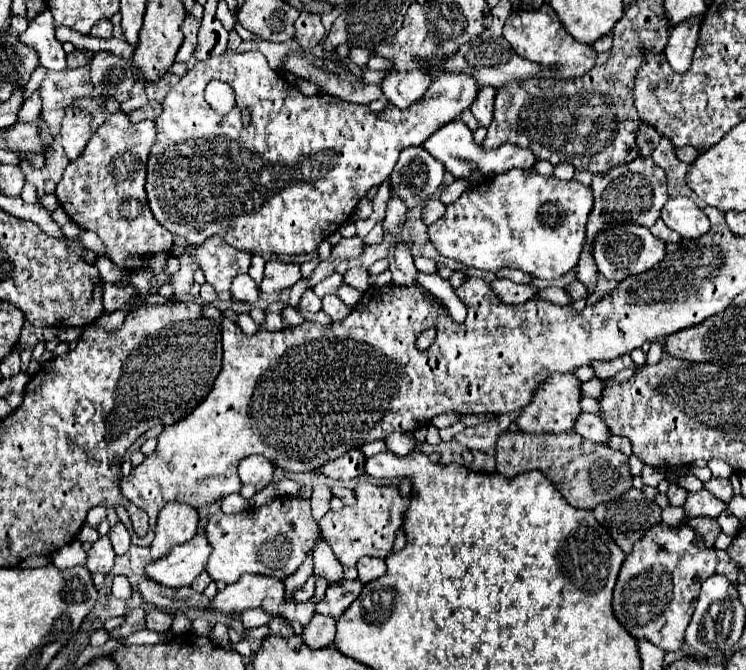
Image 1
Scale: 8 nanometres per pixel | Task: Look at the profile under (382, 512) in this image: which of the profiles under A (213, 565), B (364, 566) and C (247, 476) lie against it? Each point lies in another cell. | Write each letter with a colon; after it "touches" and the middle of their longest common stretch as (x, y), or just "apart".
A: touches (319, 528)
B: touches (369, 556)
C: apart

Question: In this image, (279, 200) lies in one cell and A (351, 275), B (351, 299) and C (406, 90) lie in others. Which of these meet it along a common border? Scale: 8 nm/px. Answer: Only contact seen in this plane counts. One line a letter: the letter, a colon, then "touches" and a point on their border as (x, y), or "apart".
A: apart
B: apart
C: touches (415, 101)

